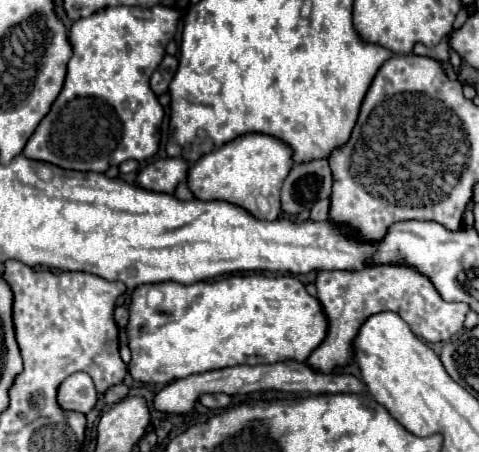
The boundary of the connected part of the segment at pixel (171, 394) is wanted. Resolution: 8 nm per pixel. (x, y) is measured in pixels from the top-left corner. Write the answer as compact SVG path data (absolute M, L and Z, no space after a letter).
M277 362L277 364L259 364L259 366L231 366L231 368L221 368L221 370L211 370L203 374L193 374L187 378L179 378L153 396L153 408L157 412L171 412L171 414L185 414L191 412L195 402L203 394L251 394L251 392L261 392L261 390L281 390L281 392L313 392L313 394L339 394L339 392L351 392L351 394L361 394L365 392L365 384L353 376L341 376L341 374L319 374L311 370L303 362Z

